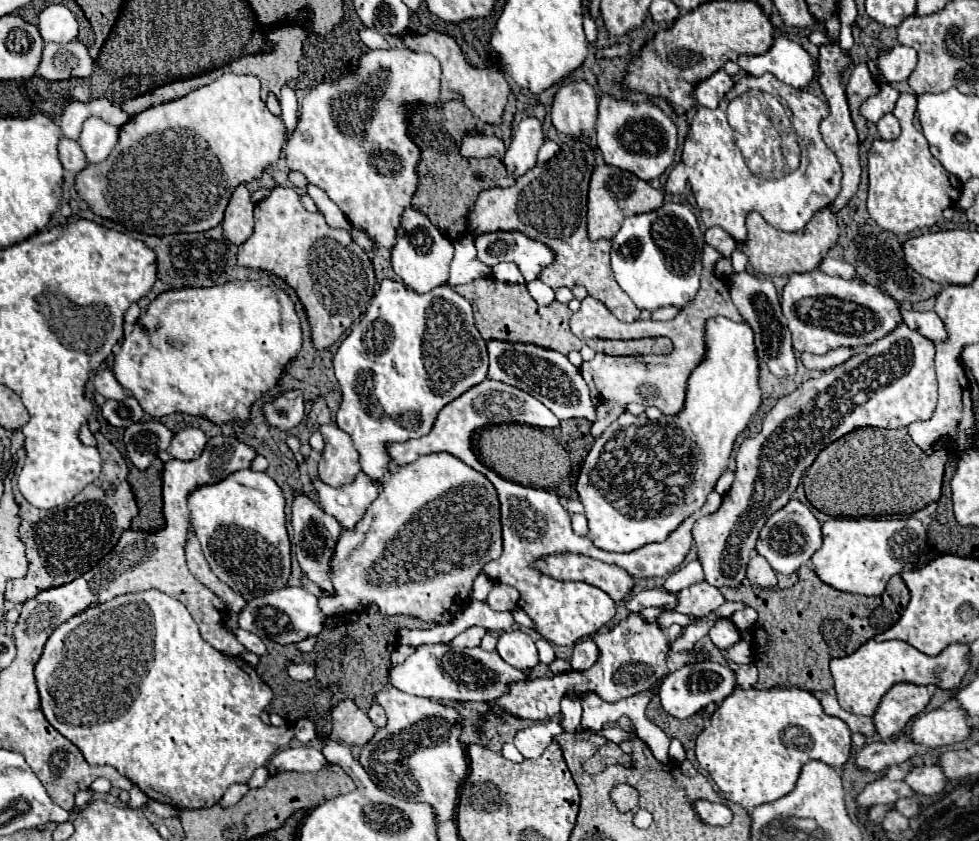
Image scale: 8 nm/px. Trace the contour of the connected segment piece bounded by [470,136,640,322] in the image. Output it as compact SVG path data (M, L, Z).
M576 136L568 138L566 142L560 144L560 152L550 162L536 164L522 178L518 178L514 186L482 190L482 194L478 196L478 200L470 212L470 230L474 230L476 234L494 232L494 230L520 230L520 232L528 234L530 238L544 242L546 246L550 246L556 252L556 260L550 266L542 268L542 272L538 276L544 284L548 284L552 290L558 290L560 286L572 288L574 284L582 284L588 290L588 294L598 298L600 302L604 302L608 306L608 310L618 320L634 322L640 316L640 308L630 300L630 296L616 284L616 280L612 276L610 240L604 240L604 238L590 240L586 234L586 196L588 196L590 176L594 170L594 160L596 160L596 152L590 144L586 144L582 138L576 138Z

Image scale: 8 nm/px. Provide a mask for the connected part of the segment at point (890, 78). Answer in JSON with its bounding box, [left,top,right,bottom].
[874,44,918,84]

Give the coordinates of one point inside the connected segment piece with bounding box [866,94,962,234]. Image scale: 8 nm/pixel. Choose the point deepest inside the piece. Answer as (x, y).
(909, 188)

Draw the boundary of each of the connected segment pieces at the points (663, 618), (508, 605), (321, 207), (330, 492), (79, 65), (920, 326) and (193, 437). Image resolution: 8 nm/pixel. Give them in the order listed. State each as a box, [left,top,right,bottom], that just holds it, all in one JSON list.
[[658,612,694,628],[486,584,518,610],[306,184,352,231],[314,472,382,528],[38,40,94,80],[902,310,946,342],[168,428,208,460]]

